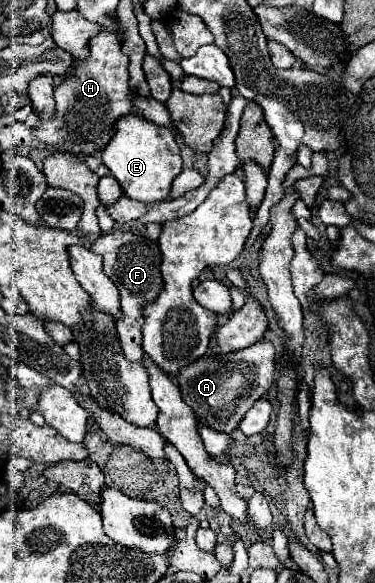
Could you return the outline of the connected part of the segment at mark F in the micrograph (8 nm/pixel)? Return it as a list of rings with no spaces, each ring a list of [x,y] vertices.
[[[110,232],[102,234],[90,250],[104,258],[104,274],[120,290],[124,314],[122,320],[116,322],[120,348],[128,360],[142,362],[142,304],[146,304],[146,300],[154,300],[154,296],[158,296],[158,288],[162,288],[162,278],[158,272],[158,260],[162,260],[162,256],[158,256],[158,244],[138,236],[136,232]]]

